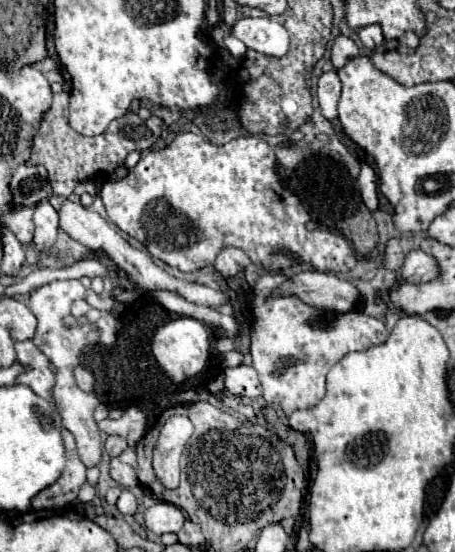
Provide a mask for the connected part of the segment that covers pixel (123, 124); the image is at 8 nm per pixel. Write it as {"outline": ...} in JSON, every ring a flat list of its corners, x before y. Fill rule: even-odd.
{"outline":[[65,91,53,95,51,109,43,115,41,127,33,139,31,157,27,163,39,163,47,169,49,181,53,185,53,193,59,197,69,197,77,183,89,179,93,173,113,173,127,157,129,151,145,151,149,149,161,135,163,121,159,117,151,117,147,121,141,121,135,113,127,113,121,119,115,119,109,123,107,131,97,137,79,135,69,125,69,95]]}

